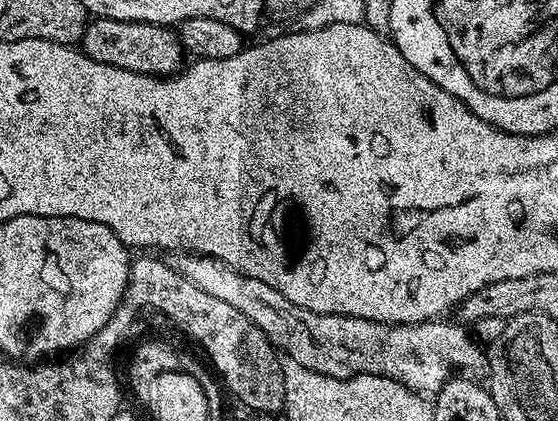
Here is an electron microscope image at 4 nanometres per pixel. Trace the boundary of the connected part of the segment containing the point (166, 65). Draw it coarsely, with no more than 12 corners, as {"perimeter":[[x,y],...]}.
{"perimeter":[[95,18],[80,47],[95,63],[144,77],[183,66],[160,23]]}

